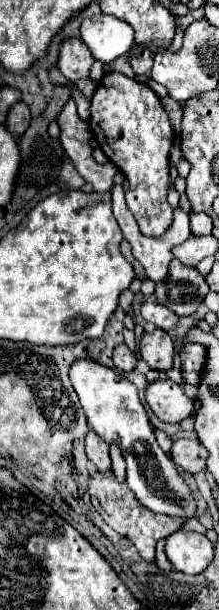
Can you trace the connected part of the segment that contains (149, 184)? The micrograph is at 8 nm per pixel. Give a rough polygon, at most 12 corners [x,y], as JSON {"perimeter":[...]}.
{"perimeter":[[112,71],[88,123],[150,237],[170,227],[174,133],[148,85]]}

